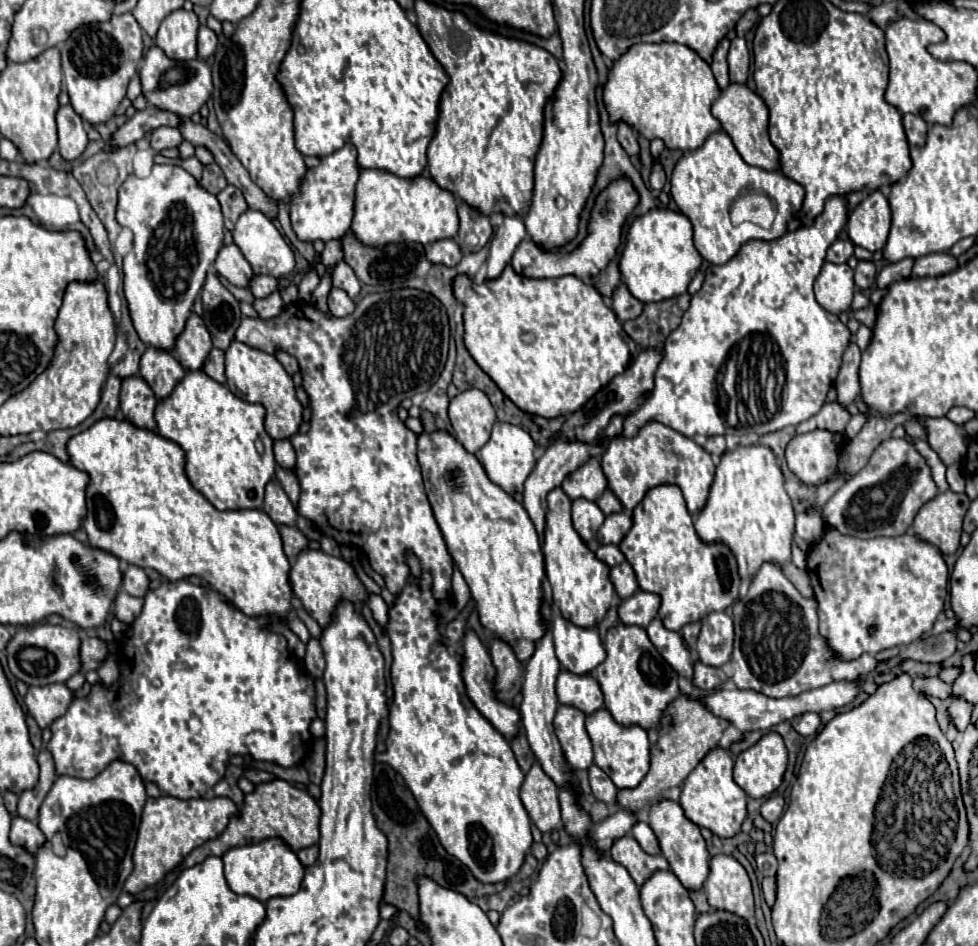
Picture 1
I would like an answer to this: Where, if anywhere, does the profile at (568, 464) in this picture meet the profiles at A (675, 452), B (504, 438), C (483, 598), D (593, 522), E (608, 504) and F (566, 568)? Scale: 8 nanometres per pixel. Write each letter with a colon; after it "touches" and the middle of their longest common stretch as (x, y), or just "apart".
A: touches (603, 447)
B: touches (529, 473)
C: touches (532, 523)
D: apart
E: apart
F: touches (545, 523)

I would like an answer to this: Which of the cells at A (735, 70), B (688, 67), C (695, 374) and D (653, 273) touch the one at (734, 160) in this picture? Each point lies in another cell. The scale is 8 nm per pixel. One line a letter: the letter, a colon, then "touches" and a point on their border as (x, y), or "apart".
A: apart
B: touches (704, 142)
C: touches (742, 244)
D: touches (692, 235)

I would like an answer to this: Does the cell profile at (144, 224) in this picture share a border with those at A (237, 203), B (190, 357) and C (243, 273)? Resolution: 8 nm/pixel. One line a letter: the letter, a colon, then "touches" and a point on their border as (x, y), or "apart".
A: touches (221, 212)
B: touches (181, 330)
C: touches (216, 256)

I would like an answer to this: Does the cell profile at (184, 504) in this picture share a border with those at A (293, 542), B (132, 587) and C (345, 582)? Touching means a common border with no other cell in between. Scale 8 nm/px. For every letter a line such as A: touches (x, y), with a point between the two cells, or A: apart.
A: touches (282, 545)
B: touches (138, 566)
C: touches (288, 581)

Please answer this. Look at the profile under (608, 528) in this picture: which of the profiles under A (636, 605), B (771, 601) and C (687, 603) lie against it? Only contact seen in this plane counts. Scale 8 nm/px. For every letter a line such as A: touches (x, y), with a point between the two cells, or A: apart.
A: apart
B: apart
C: touches (629, 529)

